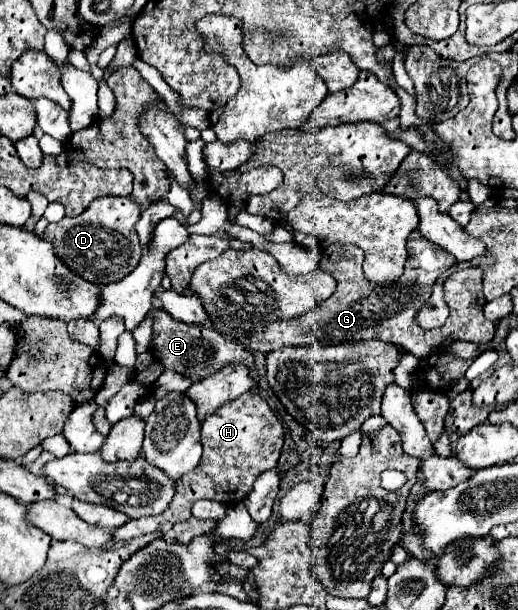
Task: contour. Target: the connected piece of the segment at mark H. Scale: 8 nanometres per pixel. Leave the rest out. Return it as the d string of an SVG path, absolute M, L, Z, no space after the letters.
M254 389L246 391L238 399L232 399L224 403L224 407L216 409L212 415L204 417L202 421L202 459L190 471L176 483L176 497L172 499L170 507L158 515L158 517L140 517L130 519L124 527L118 527L114 531L114 539L134 539L144 533L154 531L170 531L174 523L190 519L192 503L198 499L212 499L224 505L244 501L248 497L248 491L252 491L252 485L260 471L272 469L278 465L278 457L284 445L284 429L276 415L272 413L270 405L262 399L262 395Z

